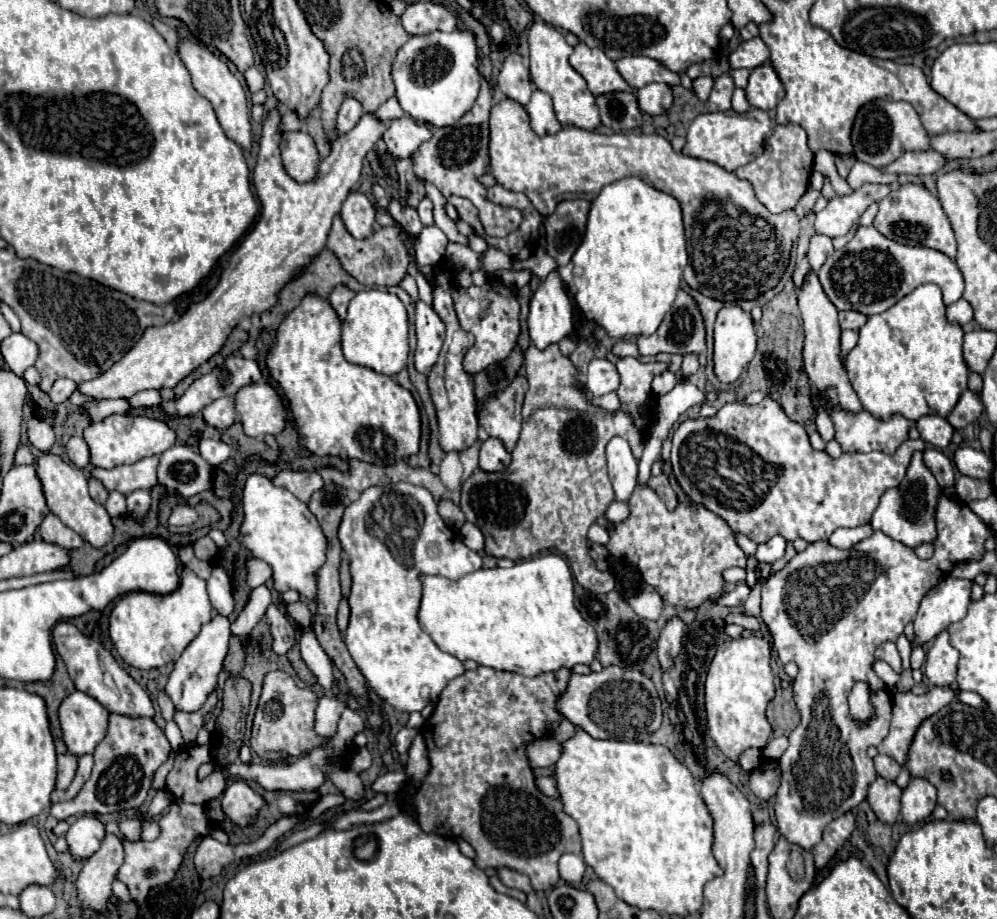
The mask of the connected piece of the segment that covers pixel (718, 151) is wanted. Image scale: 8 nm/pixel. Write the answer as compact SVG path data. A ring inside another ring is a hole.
M752 108L744 114L738 114L732 109L725 112L706 112L696 116L696 120L690 124L686 134L686 146L682 152L694 158L714 162L728 172L734 172L738 166L752 162L764 150L764 142L770 134L772 122L768 112L764 110Z

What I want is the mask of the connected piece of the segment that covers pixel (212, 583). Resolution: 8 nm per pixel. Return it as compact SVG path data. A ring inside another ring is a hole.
M222 566L212 568L212 576L208 578L208 594L214 610L218 614L228 616L234 608L234 598L232 598L232 584Z

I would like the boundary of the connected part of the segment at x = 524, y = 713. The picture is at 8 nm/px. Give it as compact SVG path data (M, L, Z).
M478 666L474 672L466 670L462 676L450 680L440 694L432 716L422 726L430 770L420 786L414 786L408 780L398 792L400 808L418 818L418 824L424 832L438 836L452 836L454 832L454 838L462 838L474 848L474 862L478 868L512 868L530 876L534 890L548 890L558 884L558 858L564 852L582 854L576 820L572 820L572 816L568 816L562 806L560 824L556 816L558 798L548 798L536 788L534 768L530 766L526 754L530 742L544 738L546 730L554 730L564 720L564 716L556 708L556 700L566 692L568 676L568 668L540 674L536 678L526 678L520 674Z

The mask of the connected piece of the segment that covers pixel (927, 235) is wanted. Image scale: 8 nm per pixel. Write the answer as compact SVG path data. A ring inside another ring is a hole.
M904 184L896 192L886 196L880 202L880 210L874 218L874 228L882 236L886 236L898 244L936 248L936 250L948 254L950 258L956 256L954 230L948 222L948 216L944 214L944 210L940 206L940 200L920 184Z

